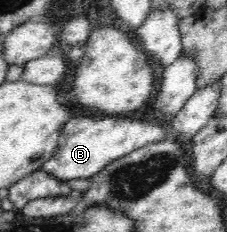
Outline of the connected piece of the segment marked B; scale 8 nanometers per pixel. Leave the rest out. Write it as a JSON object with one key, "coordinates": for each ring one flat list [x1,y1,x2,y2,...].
{"coordinates":[[108,115,101,118,103,120,73,116,69,119,60,130,56,155,49,158,41,166,41,170,65,182,73,178,89,178,107,168,113,160,125,158,146,144,158,143,167,138,165,123,161,123,161,120,157,122,153,120,152,124,149,124,149,122,129,120,129,118,117,120]]}

